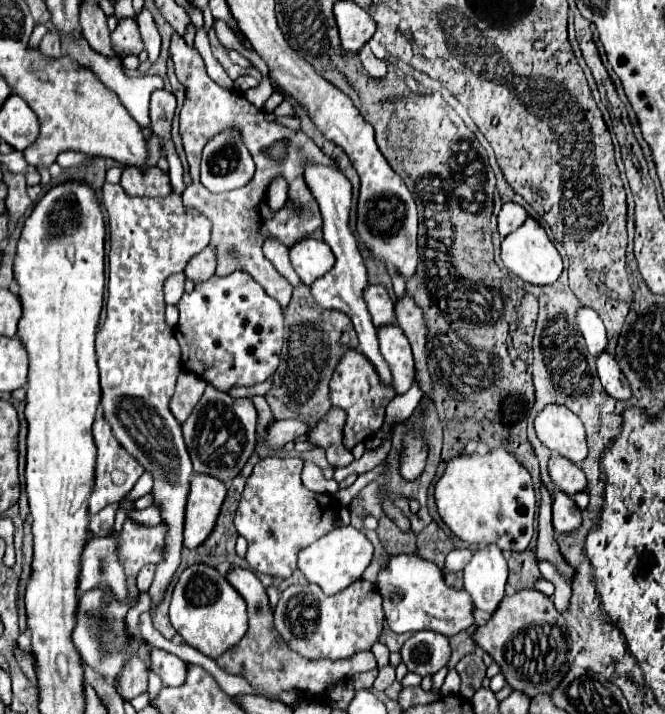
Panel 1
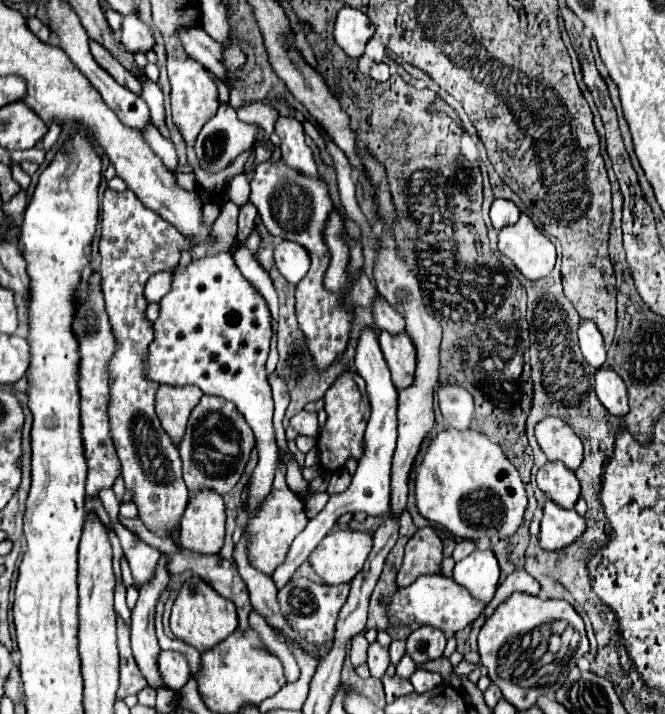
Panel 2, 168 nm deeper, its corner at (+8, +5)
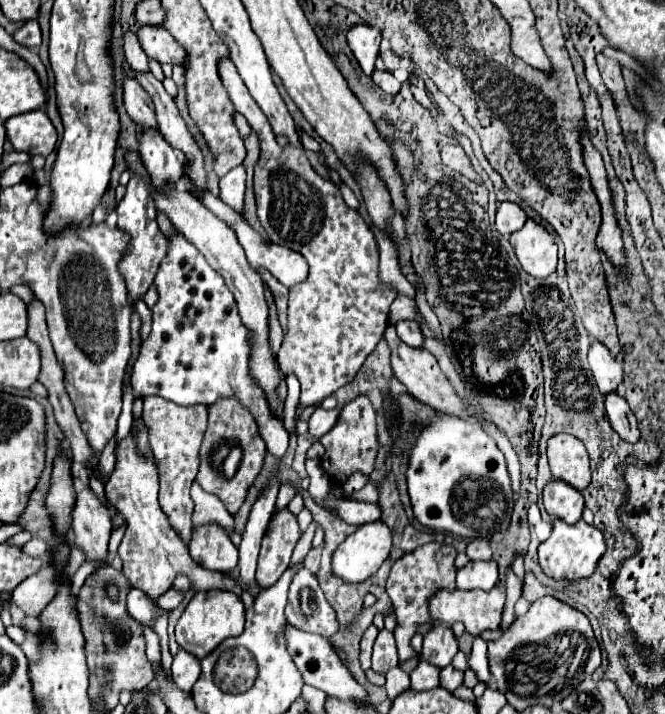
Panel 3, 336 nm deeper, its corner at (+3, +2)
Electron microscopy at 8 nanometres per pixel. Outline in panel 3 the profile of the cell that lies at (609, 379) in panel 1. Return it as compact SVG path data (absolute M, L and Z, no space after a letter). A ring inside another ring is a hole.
M613 391L613 395L605 397L605 409L607 409L607 417L611 421L611 427L621 435L621 439L625 441L639 441L639 429L637 429L637 419L631 411L631 407L627 405L625 397L621 397L619 393Z

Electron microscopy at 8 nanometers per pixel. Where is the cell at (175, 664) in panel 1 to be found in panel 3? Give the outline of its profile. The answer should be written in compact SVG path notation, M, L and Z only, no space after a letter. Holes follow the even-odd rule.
M179 649L179 653L173 657L173 665L171 665L171 673L173 673L173 681L177 687L181 687L181 691L189 693L191 687L195 685L195 681L199 679L199 659L183 649Z

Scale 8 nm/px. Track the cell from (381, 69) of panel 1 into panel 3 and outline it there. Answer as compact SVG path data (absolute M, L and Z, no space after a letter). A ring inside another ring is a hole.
M375 69L373 71L373 75L371 75L371 79L385 91L385 93L391 93L391 95L395 95L397 91L399 91L399 87L401 87L401 83L393 77L393 73L389 73L389 71L379 71L379 69Z

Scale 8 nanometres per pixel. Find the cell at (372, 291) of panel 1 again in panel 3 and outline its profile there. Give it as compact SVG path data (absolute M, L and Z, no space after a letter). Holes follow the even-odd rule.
M409 319L397 321L395 329L397 329L397 335L403 343L407 343L411 347L421 347L423 345L423 335L421 335L421 329L415 321L409 321Z

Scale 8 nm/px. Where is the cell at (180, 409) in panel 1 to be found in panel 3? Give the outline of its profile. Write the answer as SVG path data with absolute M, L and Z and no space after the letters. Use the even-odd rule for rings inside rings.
M145 397L143 399L143 421L149 427L149 443L155 453L155 459L159 463L159 479L161 479L161 491L159 491L159 503L169 521L173 523L173 529L183 537L187 543L191 537L191 513L193 513L193 501L189 497L189 487L197 475L199 469L199 445L207 427L207 407L205 405L189 405L181 407L177 403L169 403L161 397Z

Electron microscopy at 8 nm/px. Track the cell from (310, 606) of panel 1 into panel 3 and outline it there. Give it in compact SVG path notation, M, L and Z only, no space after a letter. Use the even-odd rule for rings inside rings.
M301 569L293 577L285 615L293 627L297 627L301 631L317 633L321 637L325 637L325 635L323 635L323 631L317 631L317 629L327 629L327 631L331 631L331 635L335 635L339 631L337 613L327 603L325 593L321 591L321 587L317 583L317 577L313 573L309 573L307 569Z

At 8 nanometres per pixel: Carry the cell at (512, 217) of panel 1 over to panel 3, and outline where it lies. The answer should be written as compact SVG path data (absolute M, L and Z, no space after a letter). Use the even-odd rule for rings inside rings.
M503 201L497 209L497 221L495 221L495 227L501 235L509 235L517 229L521 229L527 221L527 215L525 211L517 205L517 203L511 203L511 201Z

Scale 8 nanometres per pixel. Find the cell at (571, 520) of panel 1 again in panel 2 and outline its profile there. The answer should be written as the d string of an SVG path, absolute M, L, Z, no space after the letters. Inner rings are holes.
M552 500L544 506L544 518L540 524L540 548L546 552L564 550L576 542L586 530L584 518L576 510L564 510Z

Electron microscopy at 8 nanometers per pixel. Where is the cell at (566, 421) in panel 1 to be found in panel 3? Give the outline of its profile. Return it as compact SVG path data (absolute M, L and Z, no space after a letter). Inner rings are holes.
M557 433L547 443L549 467L555 479L567 481L575 489L583 491L591 481L589 455L585 445L569 433Z

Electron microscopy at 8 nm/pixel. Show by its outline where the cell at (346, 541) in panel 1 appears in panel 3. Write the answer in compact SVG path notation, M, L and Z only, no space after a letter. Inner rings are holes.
M385 523L361 525L333 553L333 575L345 583L361 583L375 575L391 551L391 531Z

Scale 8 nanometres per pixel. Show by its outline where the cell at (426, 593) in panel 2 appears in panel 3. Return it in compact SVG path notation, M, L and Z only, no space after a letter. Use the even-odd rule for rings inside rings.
M493 587L489 593L481 591L481 589L473 589L473 591L437 591L435 595L429 597L429 615L433 621L437 623L445 623L445 625L455 625L457 621L461 621L467 629L467 633L471 635L479 635L485 629L497 629L501 623L501 613L503 613L503 605L505 605L505 593L499 587Z

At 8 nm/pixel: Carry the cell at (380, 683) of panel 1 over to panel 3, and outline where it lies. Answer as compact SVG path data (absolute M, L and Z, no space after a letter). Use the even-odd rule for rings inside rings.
M383 629L383 631L379 631L379 635L375 639L375 647L373 647L373 671L385 675L389 669L393 669L397 665L399 665L399 657L397 657L393 633Z

